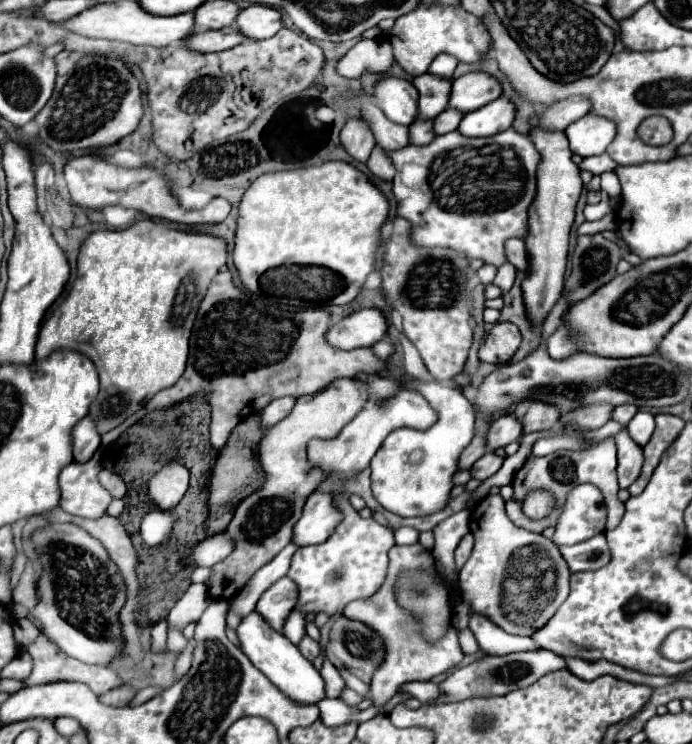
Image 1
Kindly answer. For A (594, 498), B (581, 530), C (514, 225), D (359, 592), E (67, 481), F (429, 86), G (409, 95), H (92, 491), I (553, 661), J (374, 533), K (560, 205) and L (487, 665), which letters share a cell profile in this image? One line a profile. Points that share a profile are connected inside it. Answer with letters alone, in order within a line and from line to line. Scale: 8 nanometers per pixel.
A B
C
D J
E H
F
G
I L
K

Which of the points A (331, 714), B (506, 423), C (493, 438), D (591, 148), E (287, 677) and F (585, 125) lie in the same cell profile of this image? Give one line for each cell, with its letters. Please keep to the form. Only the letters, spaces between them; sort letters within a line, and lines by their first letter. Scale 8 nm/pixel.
A
B C
D F
E

